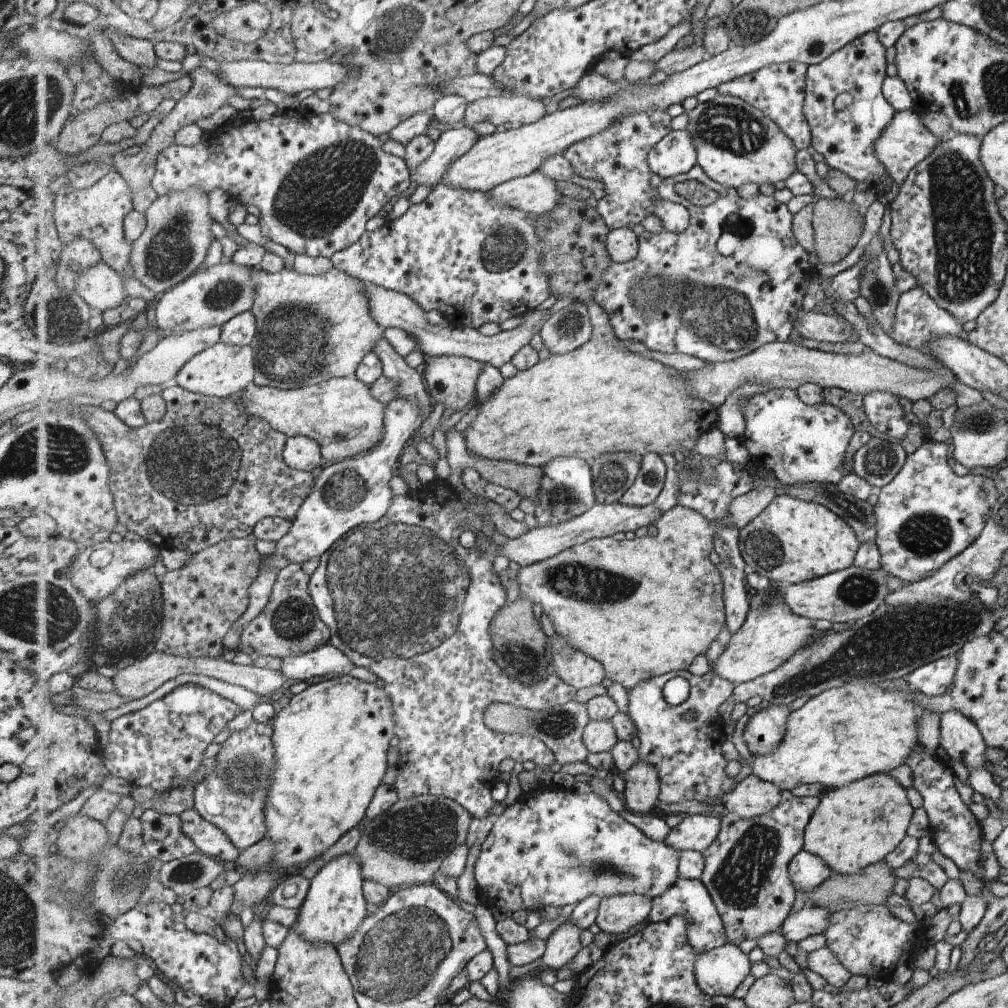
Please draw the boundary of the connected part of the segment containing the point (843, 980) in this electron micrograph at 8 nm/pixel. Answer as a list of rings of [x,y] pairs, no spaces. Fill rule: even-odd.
[[[827,946],[807,956],[807,968],[823,977],[836,990],[845,986],[852,976]]]

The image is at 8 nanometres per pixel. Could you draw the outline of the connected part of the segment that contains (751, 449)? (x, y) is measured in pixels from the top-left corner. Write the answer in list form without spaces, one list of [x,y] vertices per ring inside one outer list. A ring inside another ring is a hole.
[[[779,388],[779,389],[771,389],[769,391],[764,391],[763,393],[757,394],[755,397],[750,398],[749,405],[743,411],[744,419],[746,422],[746,432],[739,438],[739,443],[742,444],[750,454],[750,462],[751,465],[755,469],[768,469],[776,478],[783,484],[789,485],[797,485],[801,482],[803,483],[830,483],[841,482],[842,478],[851,473],[846,470],[843,470],[843,462],[845,462],[845,456],[847,456],[847,448],[849,448],[849,444],[851,444],[851,438],[853,438],[853,434],[855,434],[855,428],[853,428],[853,424],[851,424],[851,418],[843,412],[843,410],[839,410],[837,406],[833,406],[833,404],[823,404],[820,406],[808,406],[805,405],[799,397],[797,390],[789,389],[789,388]]]

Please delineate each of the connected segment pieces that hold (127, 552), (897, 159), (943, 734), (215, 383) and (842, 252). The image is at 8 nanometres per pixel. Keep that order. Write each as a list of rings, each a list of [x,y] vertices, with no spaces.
[[[137,540],[137,542],[121,541],[120,543],[113,543],[105,541],[100,546],[105,546],[105,549],[111,552],[113,557],[111,562],[104,568],[91,568],[89,566],[89,554],[81,554],[72,567],[71,578],[74,585],[80,590],[84,596],[93,602],[101,602],[113,595],[123,584],[126,579],[134,576],[136,573],[144,569],[151,569],[157,560],[162,558],[161,548],[147,540]]]
[[[914,109],[900,111],[896,112],[892,122],[885,128],[885,132],[882,132],[881,139],[876,145],[876,154],[880,158],[881,165],[885,168],[885,172],[900,188],[909,172],[918,163],[921,163],[921,160],[924,160],[930,152],[933,152],[933,148],[937,148],[938,142],[951,139],[952,135],[950,130],[944,138],[937,138],[920,124],[918,114],[915,113]]]
[[[946,711],[939,720],[939,747],[967,769],[983,768],[986,745],[980,730],[963,713]]]
[[[219,341],[216,346],[201,352],[177,374],[173,383],[187,391],[213,397],[227,399],[249,388],[256,381],[256,354],[251,345],[232,346]]]
[[[818,199],[814,206],[814,242],[815,252],[819,254],[821,262],[839,263],[843,261],[858,246],[859,238],[863,234],[863,208],[852,202],[839,199]]]

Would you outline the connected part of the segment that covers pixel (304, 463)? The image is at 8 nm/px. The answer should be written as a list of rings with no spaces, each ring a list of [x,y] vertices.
[[[304,435],[289,437],[284,449],[284,460],[289,467],[306,471],[307,473],[318,473],[324,461],[323,447],[314,439]]]

